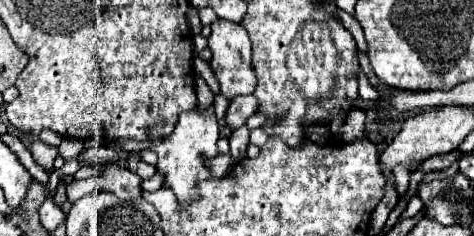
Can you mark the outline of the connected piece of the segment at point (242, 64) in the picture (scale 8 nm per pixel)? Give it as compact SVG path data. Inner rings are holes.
M216 20L212 24L212 34L208 38L208 48L212 50L212 60L210 66L216 74L216 78L220 80L220 88L222 88L222 96L226 96L228 100L232 100L234 96L240 94L252 94L256 88L256 76L250 64L250 40L248 40L248 32L230 20Z

